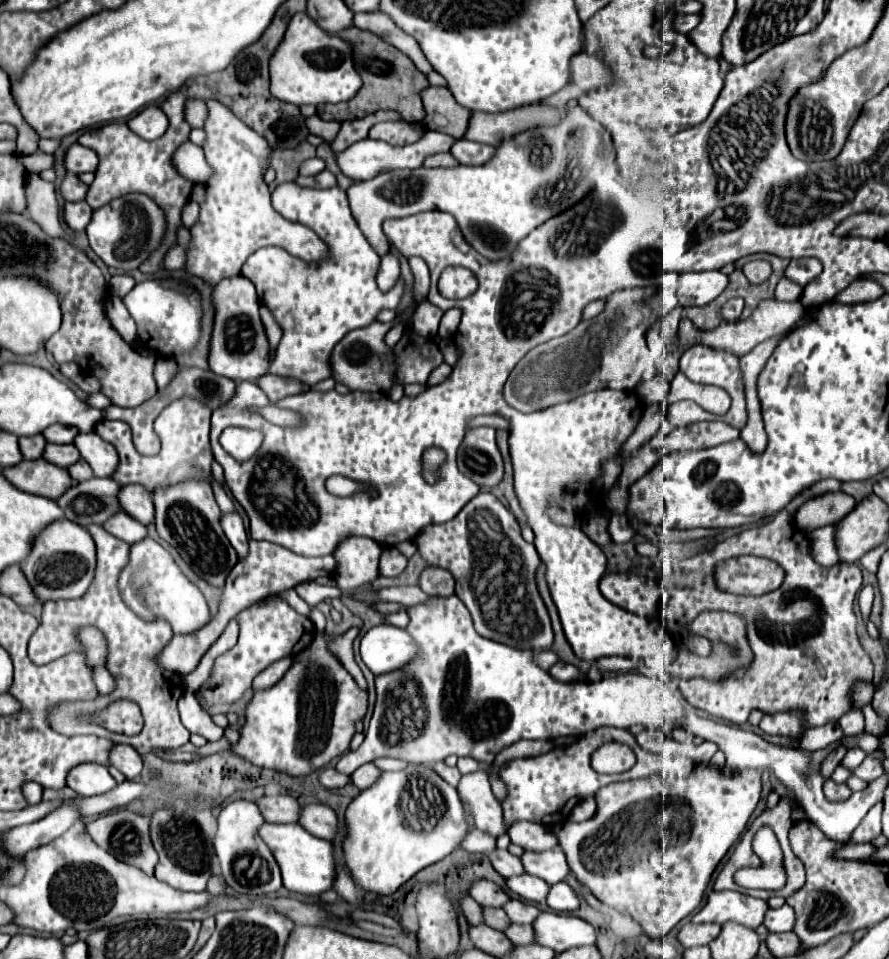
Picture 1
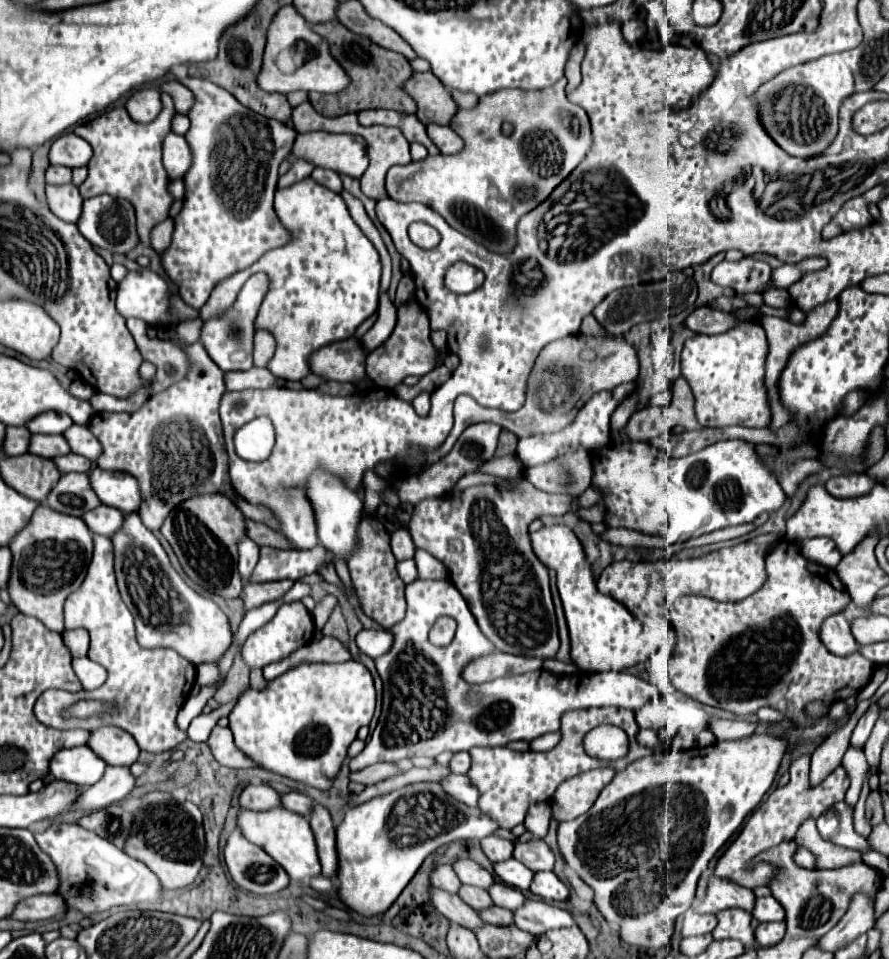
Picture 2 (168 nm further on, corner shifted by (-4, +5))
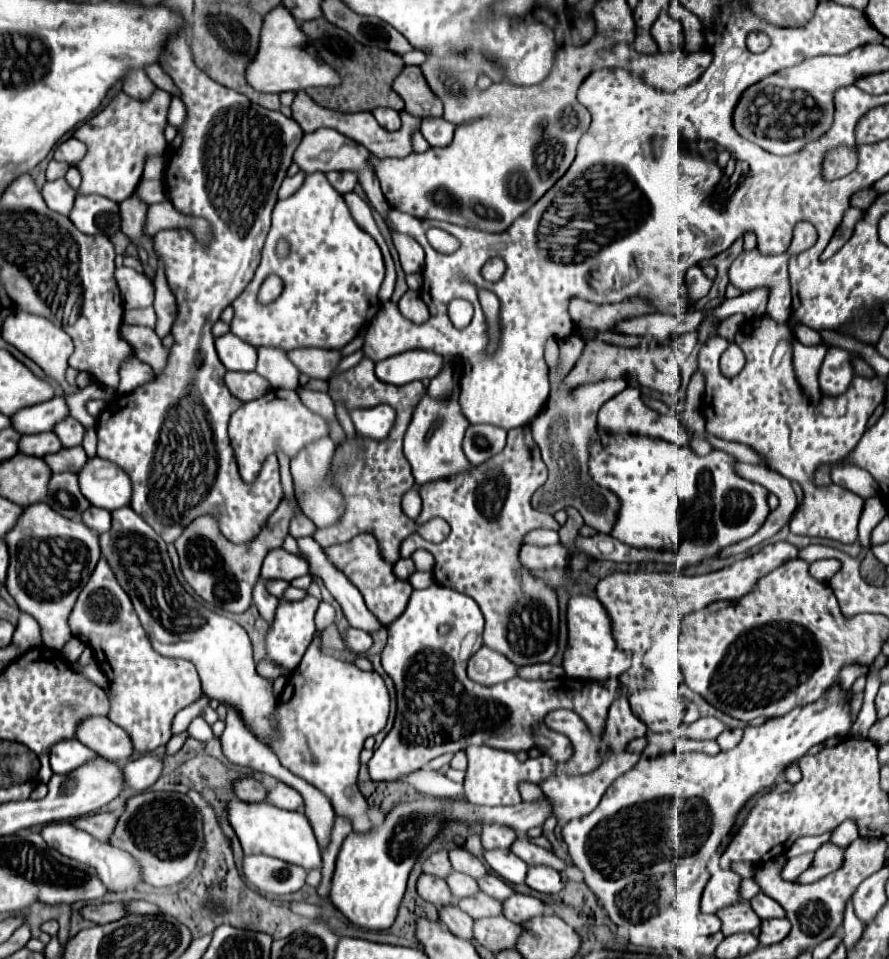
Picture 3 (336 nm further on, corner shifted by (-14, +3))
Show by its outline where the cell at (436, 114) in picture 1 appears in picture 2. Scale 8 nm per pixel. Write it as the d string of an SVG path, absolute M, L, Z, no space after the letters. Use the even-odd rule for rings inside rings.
M429 71L429 73L415 73L407 83L405 91L417 103L417 117L427 123L437 125L451 125L453 117L457 115L459 107L451 95L451 91Z

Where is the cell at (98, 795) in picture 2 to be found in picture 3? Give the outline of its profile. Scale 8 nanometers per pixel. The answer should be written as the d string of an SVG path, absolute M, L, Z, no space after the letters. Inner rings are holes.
M141 755L135 761L129 761L123 767L125 783L137 793L149 789L163 773L163 761L155 755Z

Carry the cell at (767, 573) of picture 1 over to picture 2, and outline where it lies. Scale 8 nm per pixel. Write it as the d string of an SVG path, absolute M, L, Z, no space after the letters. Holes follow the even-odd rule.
M739 543L735 547L719 549L697 559L671 558L667 561L649 563L617 561L603 569L603 573L597 579L597 589L617 599L639 619L643 627L643 629L640 627L639 641L642 654L658 655L658 651L655 651L657 648L675 645L669 609L677 597L703 595L715 601L741 601L759 591L765 579L767 579L765 547L759 547L755 543Z

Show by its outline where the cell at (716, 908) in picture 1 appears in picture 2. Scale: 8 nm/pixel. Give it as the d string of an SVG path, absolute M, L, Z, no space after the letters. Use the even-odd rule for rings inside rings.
M711 877L707 887L707 897L699 905L699 913L719 913L731 907L739 907L751 913L755 907L755 893L737 883Z

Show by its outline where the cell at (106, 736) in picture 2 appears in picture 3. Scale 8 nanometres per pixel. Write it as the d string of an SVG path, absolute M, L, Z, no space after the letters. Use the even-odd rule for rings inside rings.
M85 717L77 731L75 739L93 749L97 755L121 763L127 761L133 753L129 737L119 729L115 723L111 723L107 717Z

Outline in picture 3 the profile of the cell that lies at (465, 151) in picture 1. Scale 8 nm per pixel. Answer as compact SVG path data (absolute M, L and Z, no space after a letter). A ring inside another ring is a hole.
M423 117L419 131L423 133L423 137L431 147L449 145L453 137L453 125L441 117Z

